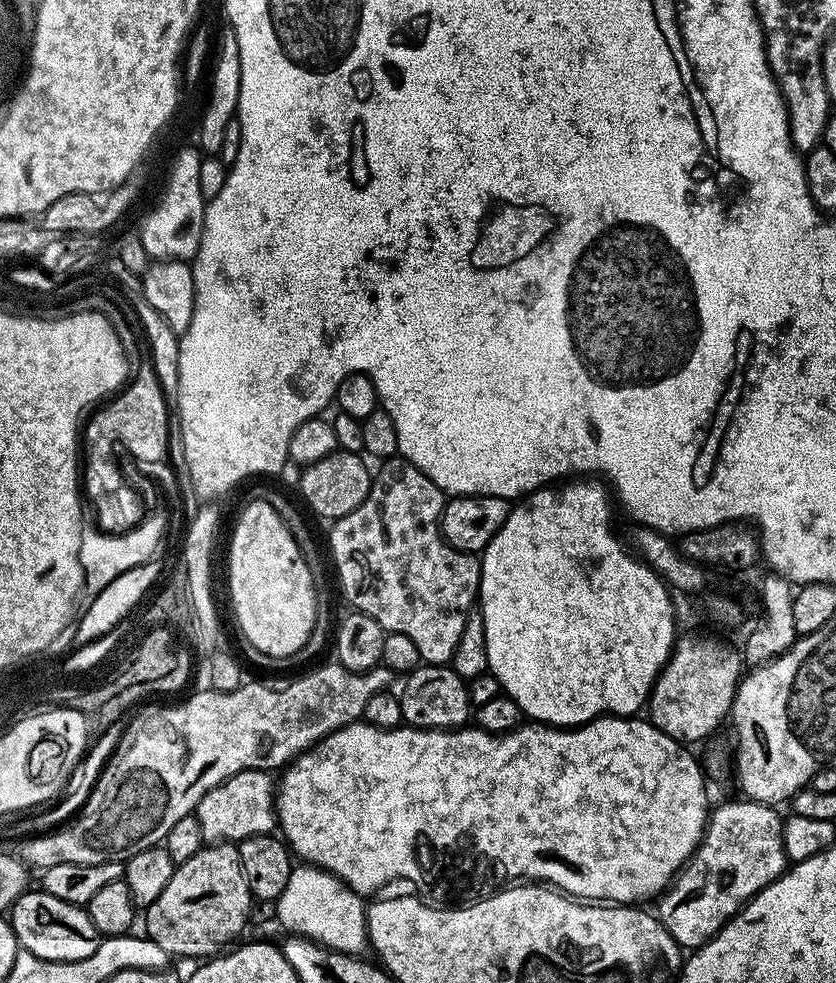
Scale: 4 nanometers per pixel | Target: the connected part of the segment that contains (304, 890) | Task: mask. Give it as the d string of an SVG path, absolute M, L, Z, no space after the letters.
M311 866L293 867L290 882L286 882L286 890L275 901L276 920L289 933L304 936L332 949L333 952L363 953L368 943L368 917L366 904L357 892L348 889L334 874L323 868Z

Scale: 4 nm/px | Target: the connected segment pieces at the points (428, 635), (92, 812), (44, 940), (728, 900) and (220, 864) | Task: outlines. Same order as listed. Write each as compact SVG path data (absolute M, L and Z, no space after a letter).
M393 458L385 460L379 465L380 473L377 471L372 478L372 485L358 510L350 510L340 520L331 521L328 532L328 548L332 551L332 560L336 563L336 576L340 579L340 588L344 591L346 599L352 603L351 607L357 612L366 614L374 618L374 622L381 624L385 633L397 632L406 634L406 638L414 638L414 646L418 646L418 654L421 661L426 664L447 665L452 659L454 650L458 646L458 638L462 638L462 626L466 626L468 611L474 607L478 600L480 590L480 560L471 552L460 552L456 548L451 548L444 536L440 532L440 515L444 512L446 503L446 493L441 490L436 483L418 466L414 466L403 458Z
M338 662L331 663L308 670L313 672L305 671L300 674L305 676L290 681L285 688L245 682L238 690L229 692L196 692L185 704L176 704L173 708L141 707L141 712L123 725L124 733L112 757L105 762L88 801L85 804L83 801L74 818L63 826L25 839L19 845L19 859L32 870L43 870L62 862L127 862L131 856L138 854L138 850L154 848L163 842L170 834L170 826L181 818L193 815L202 794L214 790L214 786L226 778L247 768L283 769L306 749L325 740L334 730L357 723L364 715L366 702L370 702L374 694L387 692L393 687L394 674L389 668L377 666L365 672L351 672Z
M29 890L16 899L15 904L10 909L10 923L16 939L20 941L21 949L26 952L33 952L35 956L43 960L90 958L90 954L94 954L94 950L98 950L102 939L100 931L96 929L94 922L90 922L87 911L81 905L62 902L62 898L54 898L43 890Z
M739 798L729 804L720 804L711 809L708 827L696 852L687 864L676 873L676 879L664 889L659 897L660 925L674 938L674 942L684 950L695 950L702 947L707 940L712 940L724 929L725 924L748 903L753 900L770 882L779 880L781 874L789 867L790 861L784 843L782 830L784 820L771 804L760 804L757 800Z
M232 842L205 846L198 854L194 854L194 858L177 867L170 882L166 882L166 890L162 890L162 894L158 894L155 902L146 909L145 916L148 916L144 920L145 926L148 927L146 935L148 939L158 942L158 946L162 946L162 950L166 950L169 957L204 958L209 954L219 953L225 946L231 945L233 943L231 940L246 928L249 923L248 912L253 901L254 897L249 892L246 878L242 874L239 847Z

